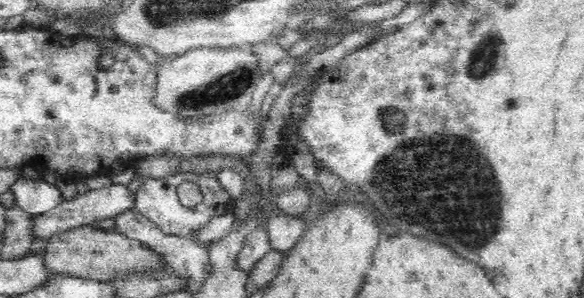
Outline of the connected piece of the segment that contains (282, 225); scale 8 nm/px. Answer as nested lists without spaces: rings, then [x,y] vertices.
[[[268,214],[264,224],[271,249],[285,253],[298,241],[306,221],[298,215]]]

